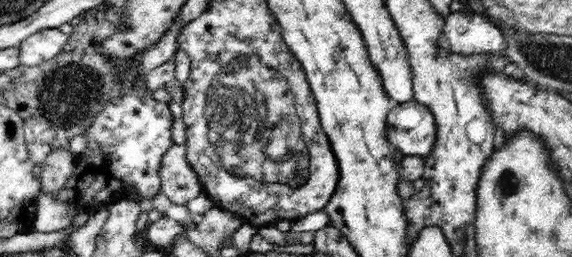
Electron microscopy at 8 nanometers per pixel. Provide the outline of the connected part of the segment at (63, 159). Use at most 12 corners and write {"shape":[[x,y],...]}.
{"shape":[[57,147],[37,176],[40,193],[55,195],[71,177],[75,156]]}

